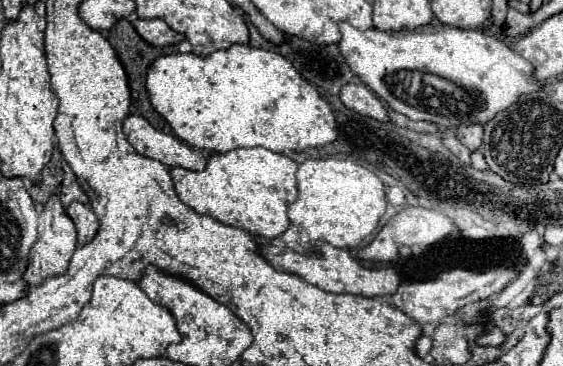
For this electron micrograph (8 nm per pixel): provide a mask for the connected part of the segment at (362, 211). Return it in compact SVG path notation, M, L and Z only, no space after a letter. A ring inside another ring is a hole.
M309 159L301 163L297 169L297 191L297 199L287 205L291 225L281 237L285 247L297 253L307 253L307 245L315 241L355 249L375 231L387 207L381 179L349 159Z

